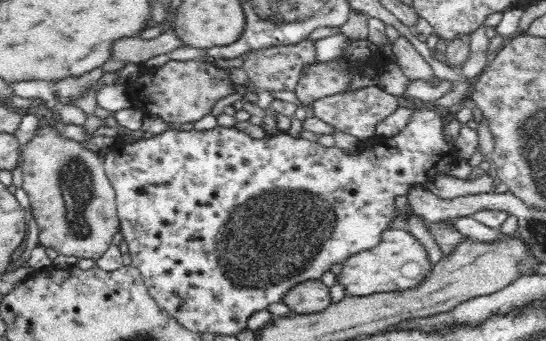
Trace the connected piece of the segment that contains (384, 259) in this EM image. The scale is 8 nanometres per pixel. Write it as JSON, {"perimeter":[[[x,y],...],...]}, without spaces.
{"perimeter":[[[402,228],[386,230],[380,243],[369,250],[350,256],[343,263],[338,283],[351,296],[376,295],[407,290],[421,284],[432,271],[433,264],[421,241]]]}

